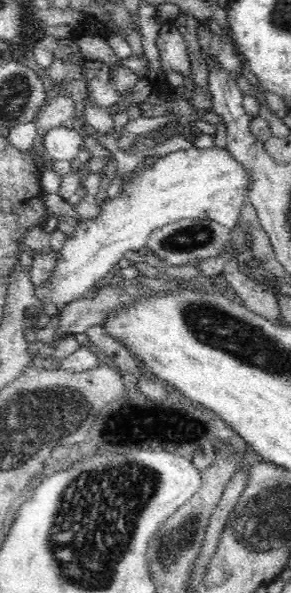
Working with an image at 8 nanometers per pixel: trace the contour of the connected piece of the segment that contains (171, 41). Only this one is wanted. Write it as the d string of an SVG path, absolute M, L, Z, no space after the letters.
M172 24L162 25L156 38L159 63L165 73L177 71L183 76L191 71L187 43L183 35Z

